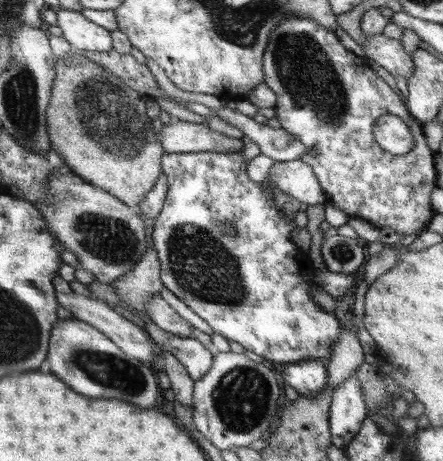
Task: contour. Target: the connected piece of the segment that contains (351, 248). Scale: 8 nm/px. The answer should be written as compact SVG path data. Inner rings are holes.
M339 234L323 238L321 255L329 271L355 274L365 261L365 249L359 247L357 239Z

